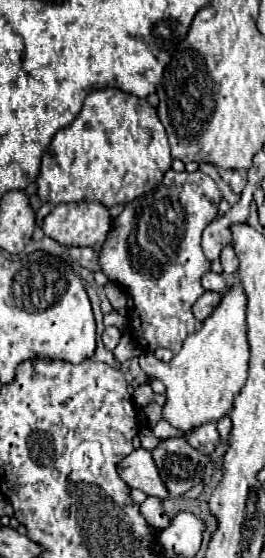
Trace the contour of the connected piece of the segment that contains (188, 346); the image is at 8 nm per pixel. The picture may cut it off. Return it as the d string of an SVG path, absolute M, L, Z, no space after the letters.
M233 286L223 296L217 310L203 322L203 328L183 342L183 348L171 362L165 364L157 360L153 352L139 354L139 366L145 374L159 378L167 386L163 418L183 434L205 422L217 422L227 416L233 408L233 398L241 392L241 386L245 386L249 368L245 304L243 288Z

